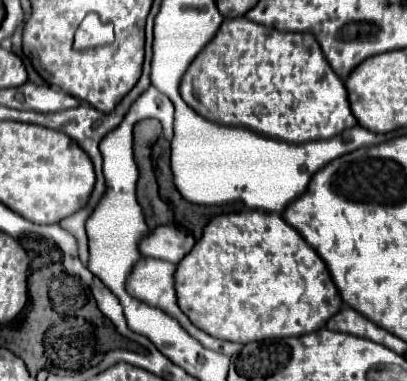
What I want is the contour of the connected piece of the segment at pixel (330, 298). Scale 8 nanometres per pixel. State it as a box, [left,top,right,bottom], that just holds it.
[177,211,341,343]

